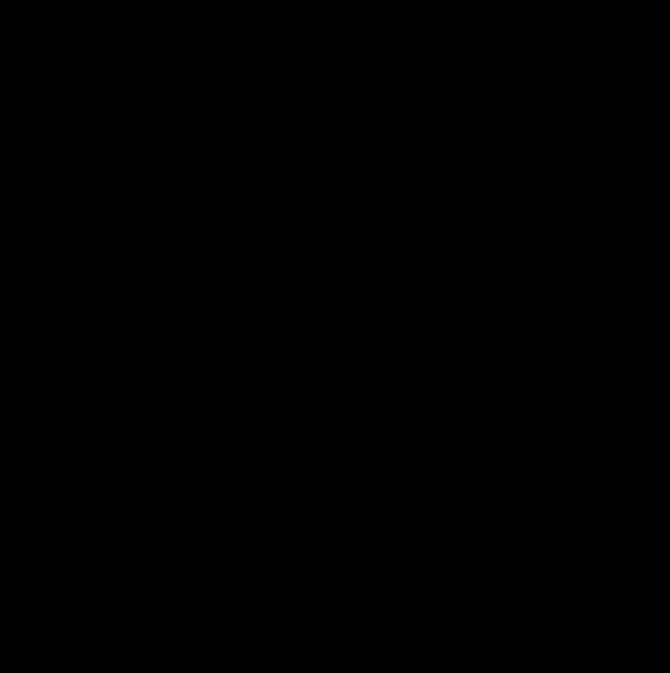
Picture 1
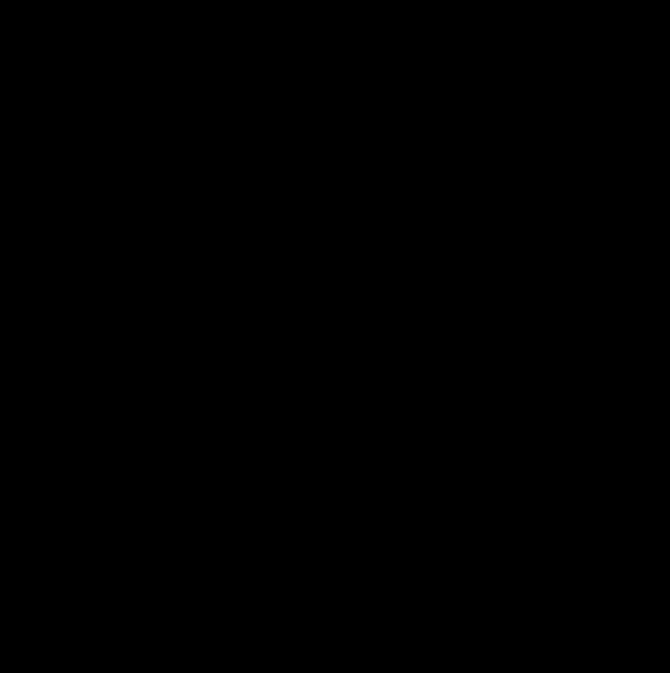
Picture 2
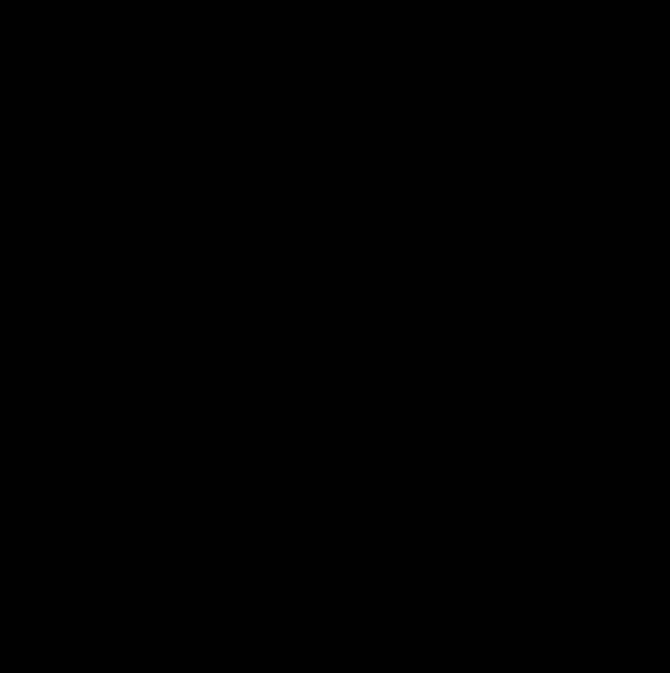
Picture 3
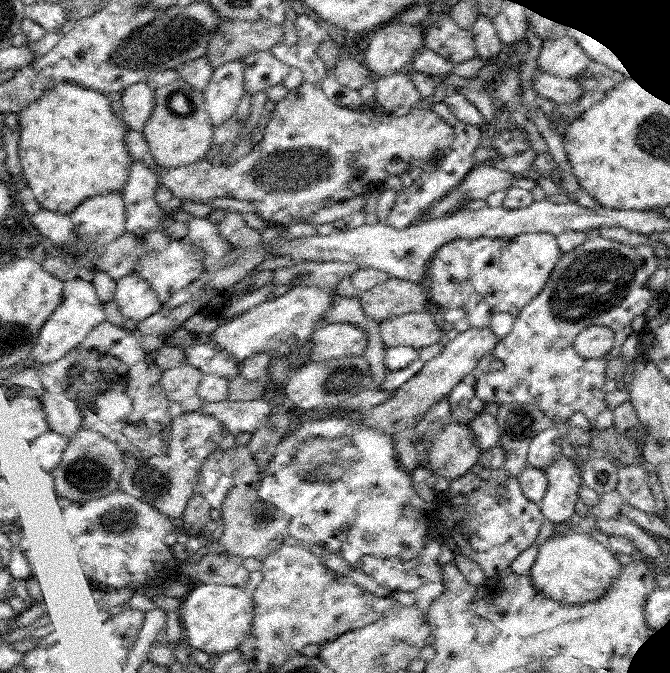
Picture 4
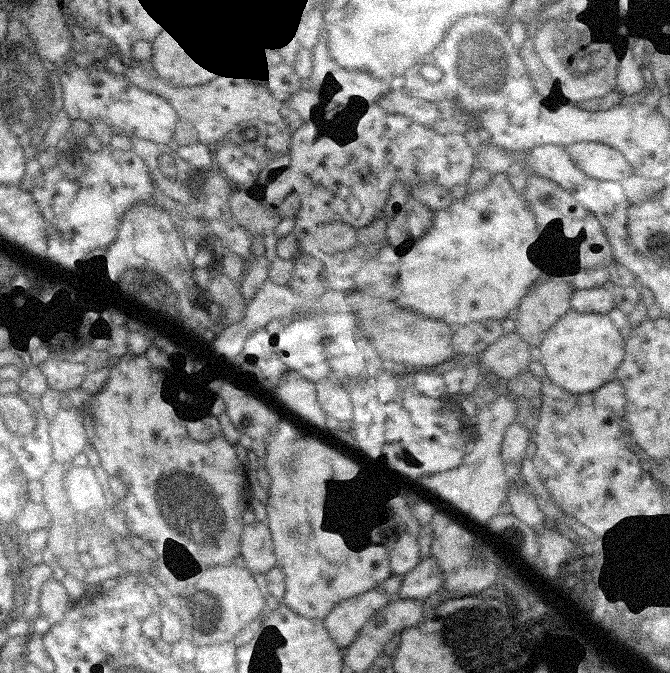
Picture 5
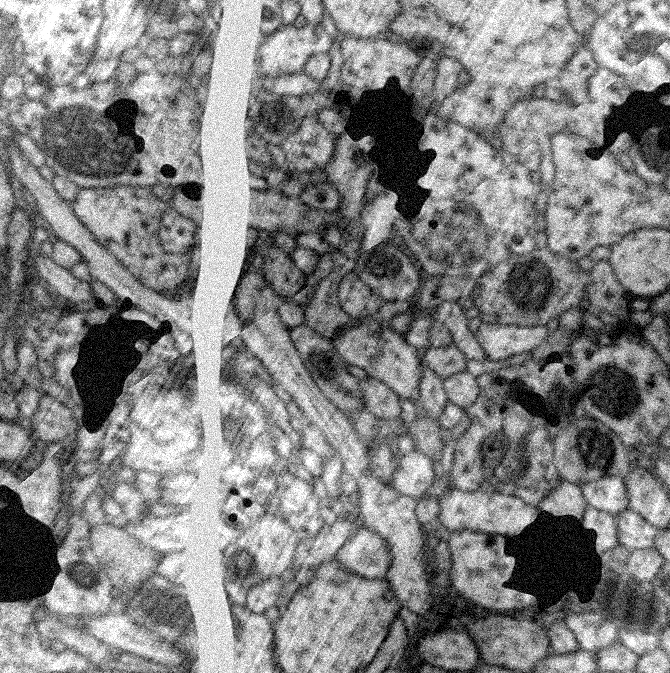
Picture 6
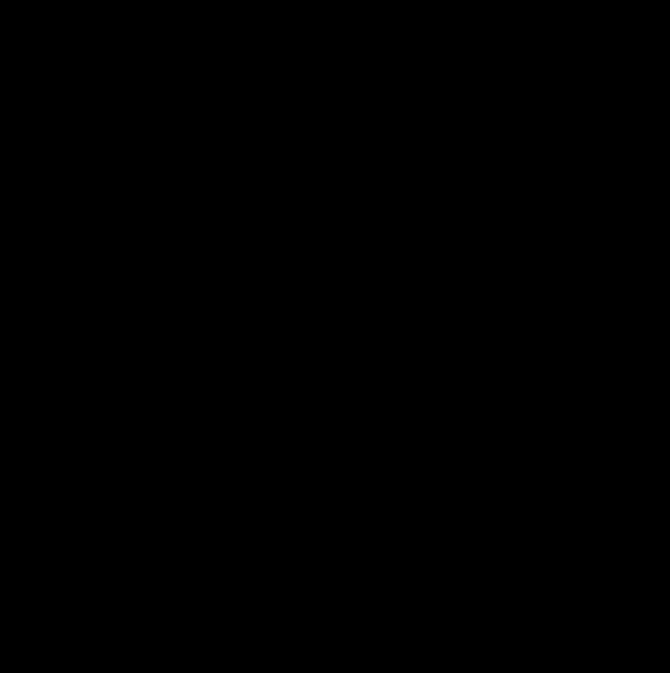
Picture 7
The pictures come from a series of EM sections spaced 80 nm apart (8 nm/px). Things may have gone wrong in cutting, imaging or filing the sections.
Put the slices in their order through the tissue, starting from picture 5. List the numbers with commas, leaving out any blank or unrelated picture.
5, 4, 6

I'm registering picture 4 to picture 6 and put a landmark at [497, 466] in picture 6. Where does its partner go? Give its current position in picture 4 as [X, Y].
[95, 365]

